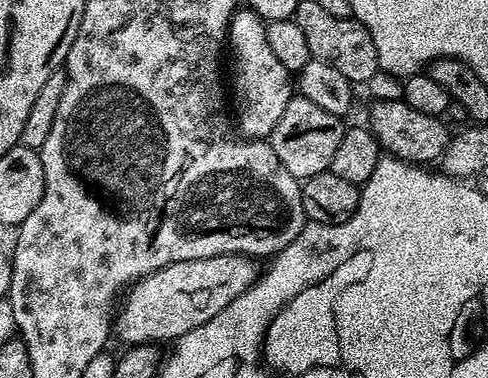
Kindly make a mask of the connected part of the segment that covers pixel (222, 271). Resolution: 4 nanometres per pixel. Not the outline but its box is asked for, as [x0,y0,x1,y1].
[114,255,262,345]

